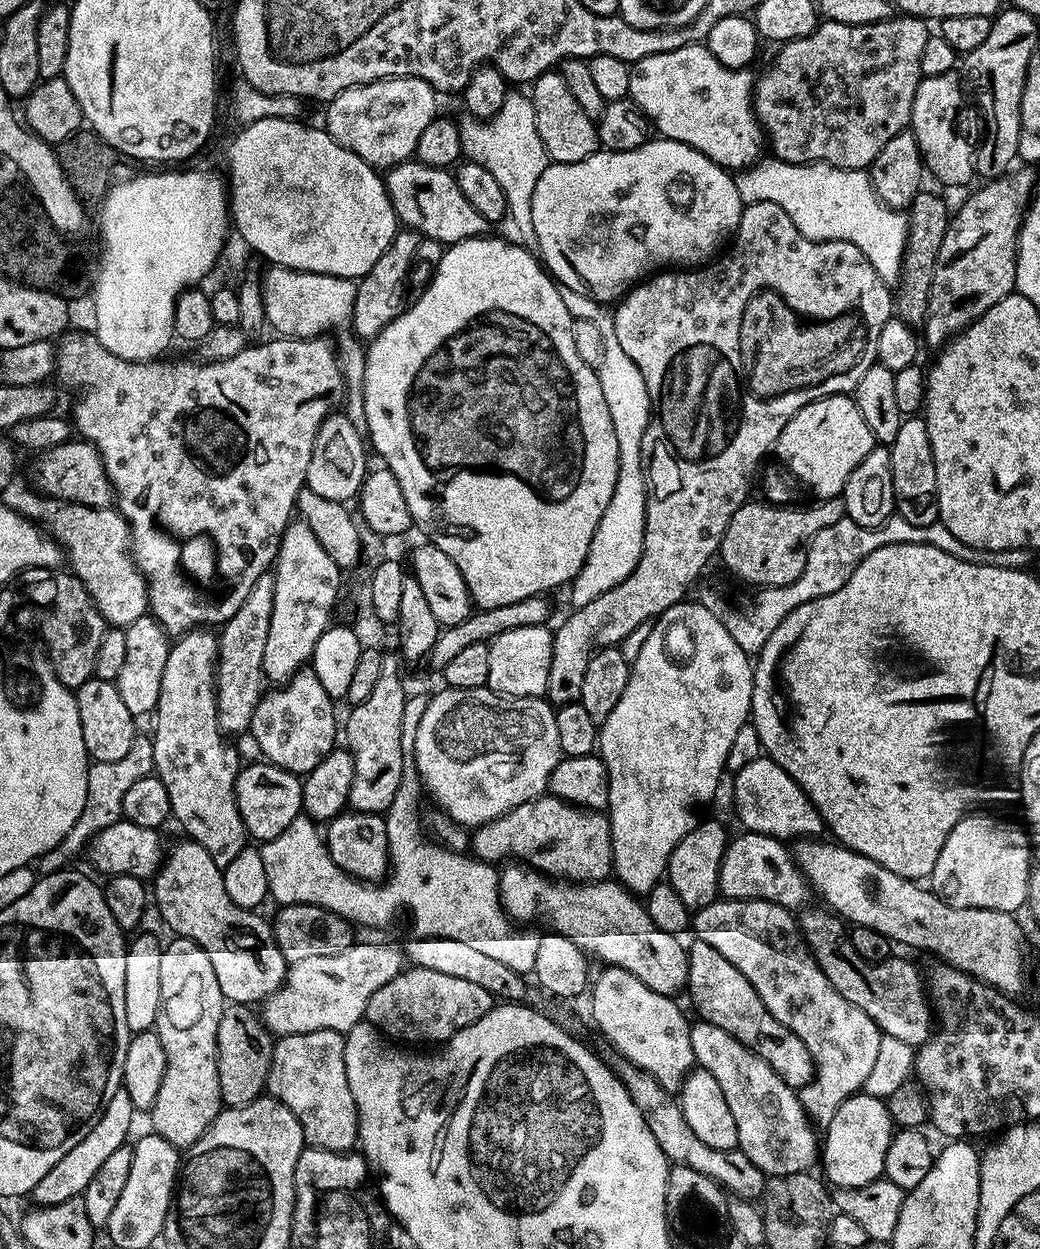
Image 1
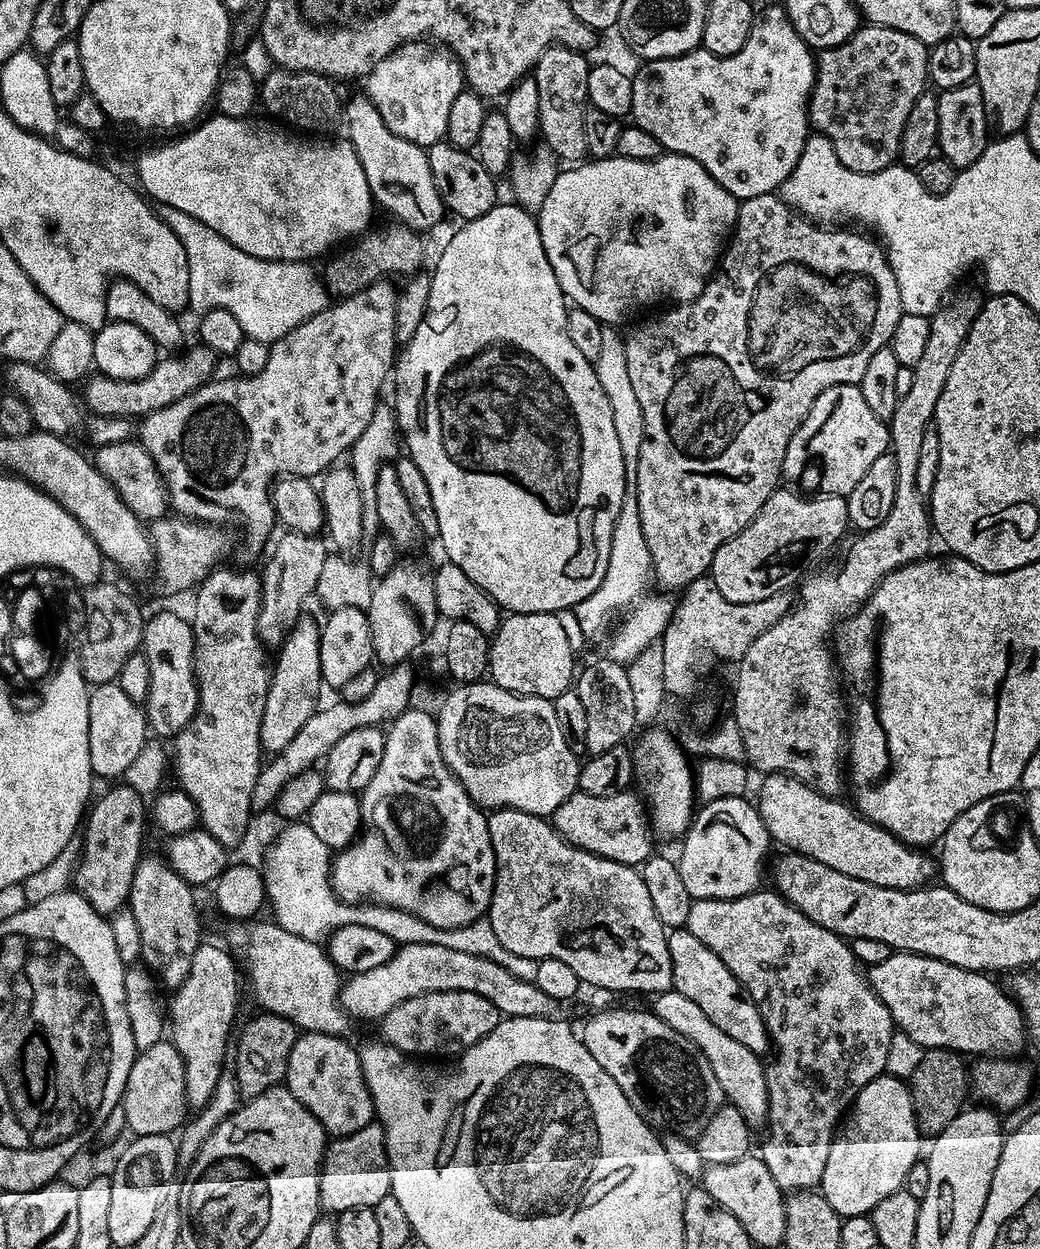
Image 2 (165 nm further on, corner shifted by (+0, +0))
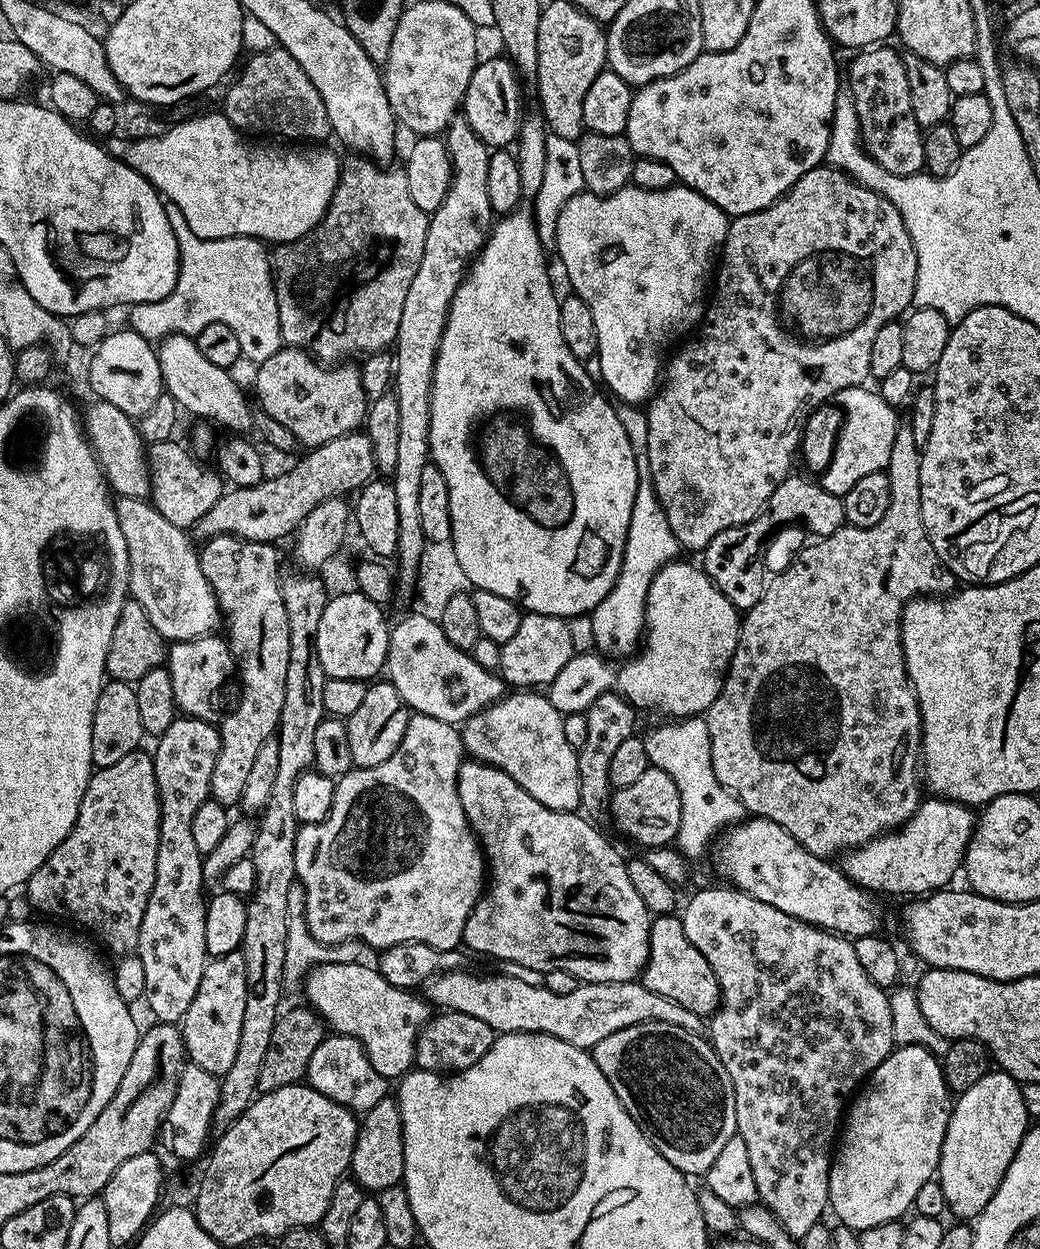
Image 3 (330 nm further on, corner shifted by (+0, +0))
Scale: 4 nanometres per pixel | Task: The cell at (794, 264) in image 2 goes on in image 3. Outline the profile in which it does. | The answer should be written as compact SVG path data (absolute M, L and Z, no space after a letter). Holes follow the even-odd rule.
M821 166L802 174L792 189L770 206L754 214L742 214L729 223L722 255L718 260L718 271L714 276L714 288L715 284L716 293L713 296L711 293L706 308L706 322L699 325L698 331L687 341L689 344L673 360L671 357L667 361L662 372L662 383L646 408L648 469L656 497L681 549L688 551L689 548L696 553L707 546L714 534L722 534L722 530L735 528L738 524L748 524L761 512L770 494L774 494L777 486L793 471L792 455L796 456L801 447L800 436L808 416L820 405L829 403L837 392L863 385L869 379L870 345L874 343L878 330L903 317L913 307L916 251L902 222L902 214L898 214L898 210L885 196L879 196L857 180L850 179L839 168Z

